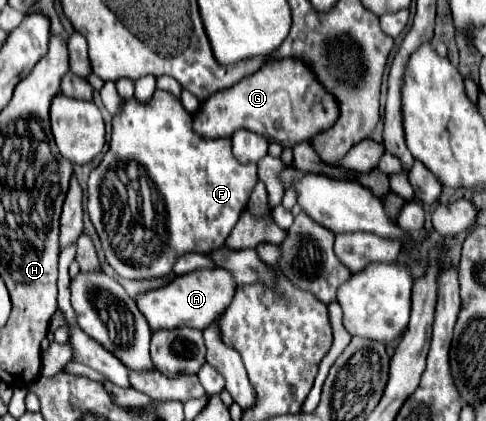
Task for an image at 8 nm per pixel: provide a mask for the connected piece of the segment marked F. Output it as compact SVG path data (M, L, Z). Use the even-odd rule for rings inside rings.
M155 90L153 98L147 100L147 102L139 102L135 96L129 98L129 100L121 100L121 112L117 116L113 116L113 130L111 130L111 142L109 142L109 150L105 152L101 164L91 172L89 176L89 190L87 190L87 212L91 216L91 222L101 238L101 244L103 244L103 250L105 250L105 256L107 256L107 262L111 264L111 268L123 276L123 278L153 278L153 276L165 276L171 272L175 260L187 252L211 252L215 248L221 248L225 244L225 238L229 236L229 232L233 230L233 226L237 224L237 220L241 218L241 214L245 212L245 206L247 206L247 200L249 200L249 194L253 192L257 184L257 164L245 164L241 166L235 156L231 154L231 140L229 138L217 138L217 140L207 140L207 138L201 138L197 136L193 130L191 130L191 114L183 108L181 100L175 100L175 96L171 96L171 92L159 92ZM129 162L135 162L137 164L137 180L129 180L127 178L127 184L121 184L121 186L113 186L109 184L109 174L127 174L125 172L125 166Z

